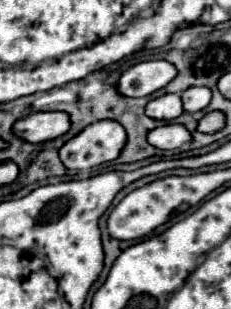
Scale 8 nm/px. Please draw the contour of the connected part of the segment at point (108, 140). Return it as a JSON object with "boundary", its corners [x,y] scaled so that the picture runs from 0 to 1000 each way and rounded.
{"boundary":[[[429,388],[264,479],[264,524],[307,550],[377,550],[498,518],[550,460],[541,414],[498,388]]]}

